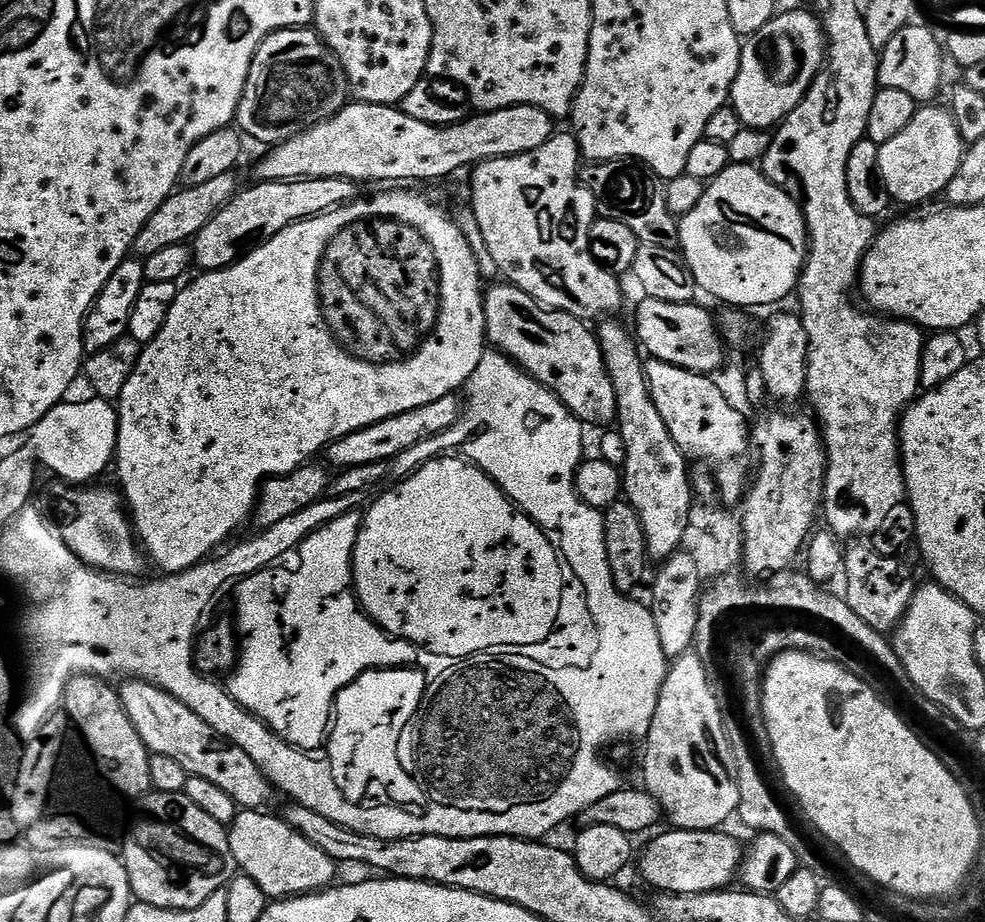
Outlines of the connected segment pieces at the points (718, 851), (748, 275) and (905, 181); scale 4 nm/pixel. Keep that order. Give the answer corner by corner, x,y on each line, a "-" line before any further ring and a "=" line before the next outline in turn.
685,828
679,830
671,830
672,832
664,832
661,836
656,836
648,844
648,849
644,852
644,857
640,860
640,872
644,875
644,880
652,888
657,888
655,891
660,894
702,894
703,892
718,892
729,887
728,884
731,880
735,881
737,879
740,866
744,862
745,849
740,848
740,844
732,836
727,836
727,831
724,830
713,830
710,832
691,832
=
729,163
722,174
707,181
700,201
680,221
679,251
696,279
701,293
709,292
716,300
736,310
764,308
776,304
797,291
800,273
808,258
808,223
804,221
804,209
797,197
779,184
771,184
759,167
751,164
=
921,107
902,134
880,145
880,177
897,205
920,204
939,192
941,195
960,169
966,153
964,139
958,134
951,111
936,107

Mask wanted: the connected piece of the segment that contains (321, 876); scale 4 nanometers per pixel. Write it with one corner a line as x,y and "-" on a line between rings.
240,810
237,811
234,822
228,828
228,841
230,850
234,850
236,867
243,875
254,878
258,886
273,901
279,902
289,896
307,896
310,892
321,891
333,883
332,880
338,871
338,865
335,860
331,860
314,842
302,838
298,830
294,830
279,815
267,816
264,810

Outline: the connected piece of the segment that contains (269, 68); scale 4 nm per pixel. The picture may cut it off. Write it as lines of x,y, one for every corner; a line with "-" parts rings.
311,27
283,28
272,32
258,46
235,123
245,137
253,136
267,146
275,146
306,128
329,120
350,103
346,70

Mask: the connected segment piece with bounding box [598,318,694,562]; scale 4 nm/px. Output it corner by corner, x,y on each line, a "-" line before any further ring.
616,318
601,319
599,324
600,353
614,386
618,430
626,441
626,462
622,469
623,495
642,518
649,557
653,561
663,562
684,547
687,522
694,505
690,464
674,442
670,430
666,430
662,414
658,414
658,406
654,404
644,373
646,360
635,335
629,329
627,332

